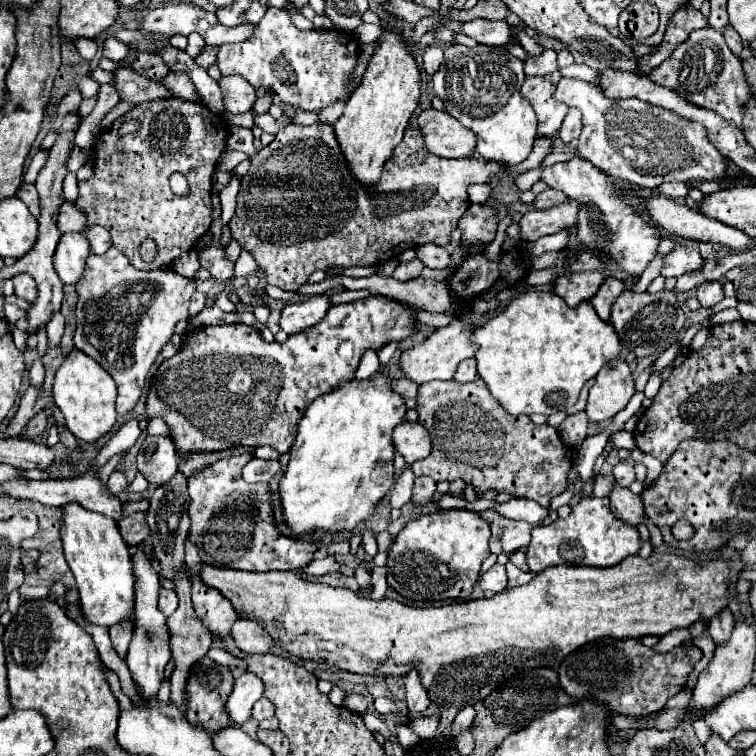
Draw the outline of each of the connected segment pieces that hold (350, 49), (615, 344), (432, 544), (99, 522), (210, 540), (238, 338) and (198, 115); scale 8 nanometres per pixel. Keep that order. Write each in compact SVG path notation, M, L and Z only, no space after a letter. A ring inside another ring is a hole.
M269 8L265 18L255 26L255 32L251 40L239 42L239 44L223 44L219 46L217 54L217 66L223 76L239 74L255 88L267 88L279 94L279 98L291 106L299 106L301 110L323 110L325 106L331 106L333 102L345 98L349 94L347 82L349 74L357 62L359 46L355 42L353 34L345 34L339 30L311 30L303 32L293 22L291 16L281 8Z
M555 292L519 294L503 312L479 326L471 340L479 344L477 374L513 416L535 412L551 416L571 408L585 382L621 354L621 342L611 322L601 320L589 302L571 308Z
M439 510L433 514L421 514L411 520L395 538L389 548L387 558L387 582L389 586L409 600L431 600L431 602L455 602L467 600L473 592L473 586L479 580L481 564L489 556L489 524L481 520L477 512L471 510Z
M67 504L63 516L63 550L67 564L77 580L81 596L81 612L87 622L97 626L115 626L131 622L135 626L135 572L127 544L123 542L119 528L113 520L81 508L79 504Z
M251 454L231 456L203 468L197 476L189 480L189 518L191 530L189 538L199 548L203 562L221 568L235 568L247 572L269 572L269 570L291 570L299 572L315 560L321 548L319 540L299 540L289 538L279 532L273 504L271 488L267 482L247 484L241 476L243 466L251 460Z
M369 296L365 300L331 306L319 324L291 334L285 344L265 342L257 328L241 322L189 330L183 336L183 348L173 358L165 358L153 376L147 394L147 416L163 418L169 424L179 456L191 456L191 452L221 452L239 446L271 446L283 454L295 442L297 422L307 406L341 380L351 380L367 348L379 350L391 340L399 342L411 336L413 314L415 310L399 302Z
M153 100L133 106L131 112L119 116L109 130L103 130L99 134L93 150L95 174L89 180L79 182L79 198L75 200L75 206L87 216L85 230L91 226L107 228L111 232L113 246L119 248L139 270L157 270L163 264L171 264L183 252L193 250L197 240L205 236L205 232L211 226L211 180L217 160L225 150L227 134L229 134L227 124L215 120L201 104L195 102ZM127 118L139 118L143 126L133 134L119 136L119 126ZM175 172L181 172L189 182L189 194L183 198L175 196L169 186L169 176ZM147 238L155 240L157 244L157 256L151 262L145 262L139 254L139 248Z

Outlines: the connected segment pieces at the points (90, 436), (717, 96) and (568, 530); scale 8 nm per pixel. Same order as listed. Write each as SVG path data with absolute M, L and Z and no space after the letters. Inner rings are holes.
M77 348L65 356L63 364L55 374L53 398L67 420L67 428L79 440L85 442L99 440L103 434L107 434L113 428L117 420L117 412L115 412L117 386L113 378L93 358L89 358L85 352L79 352Z
M711 26L691 32L687 42L677 46L675 52L663 64L659 64L647 74L647 78L655 84L679 92L687 102L699 108L713 110L725 120L733 122L737 128L743 128L743 112L745 112L745 102L751 98L751 88L741 70L741 60L733 56L733 52L727 48L723 34L715 32ZM693 62L695 62L695 92L687 92L687 88L679 82L679 74L685 66L691 68Z
M587 496L573 506L567 518L557 518L547 526L535 526L527 548L527 566L531 572L541 572L549 566L615 566L627 556L633 556L643 546L635 526L615 518L609 510L609 500Z

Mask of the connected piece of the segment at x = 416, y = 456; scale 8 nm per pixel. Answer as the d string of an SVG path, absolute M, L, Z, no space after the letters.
M401 422L393 430L393 444L395 450L403 454L407 464L413 464L415 460L423 460L431 452L431 436L427 436L427 430L419 422Z

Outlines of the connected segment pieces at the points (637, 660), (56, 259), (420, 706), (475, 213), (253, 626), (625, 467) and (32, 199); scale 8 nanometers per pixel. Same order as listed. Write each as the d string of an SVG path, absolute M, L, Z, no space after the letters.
M599 638L583 644L583 648L577 648L563 660L559 682L571 698L579 700L591 694L617 714L649 716L659 712L671 696L683 690L689 672L701 656L703 652L699 648L683 650L677 646L677 652L659 654L653 648L643 646L637 638Z
M69 232L61 236L57 244L57 252L53 256L53 264L63 284L79 282L79 276L83 276L83 268L89 254L91 254L91 246L81 232Z
M409 672L405 676L405 690L407 690L407 706L411 714L423 714L427 706L431 704L427 696L427 688L423 688L423 682L419 680L419 672Z
M471 204L459 220L459 228L463 228L463 240L483 240L489 244L495 238L497 214L483 204Z
M237 620L233 624L231 636L235 638L235 644L239 650L251 652L251 654L269 652L277 644L275 640L271 640L271 636L267 636L267 632L263 632L261 624L253 620Z
M619 462L617 466L613 466L613 474L615 474L615 480L619 486L629 486L631 482L635 482L635 470L633 470L633 464L627 462Z
M23 184L23 186L19 188L19 192L17 192L17 198L21 198L21 200L27 204L27 208L31 210L31 214L33 214L35 218L39 218L39 216L41 216L39 194L37 194L37 190L35 190L35 186L33 186L33 184Z

